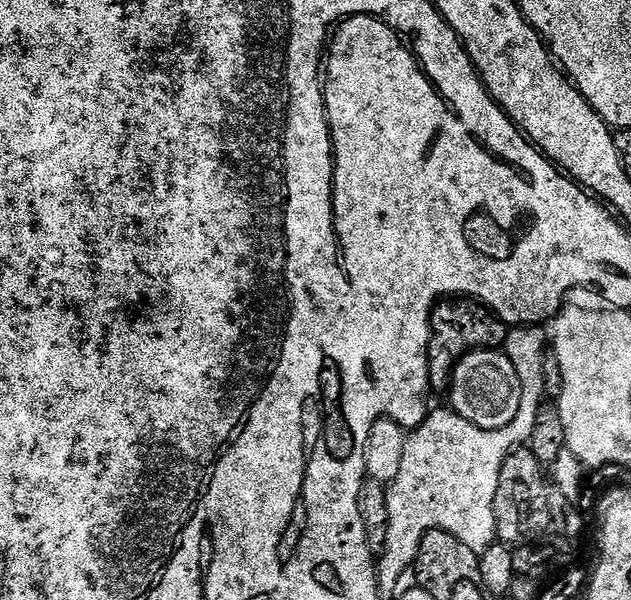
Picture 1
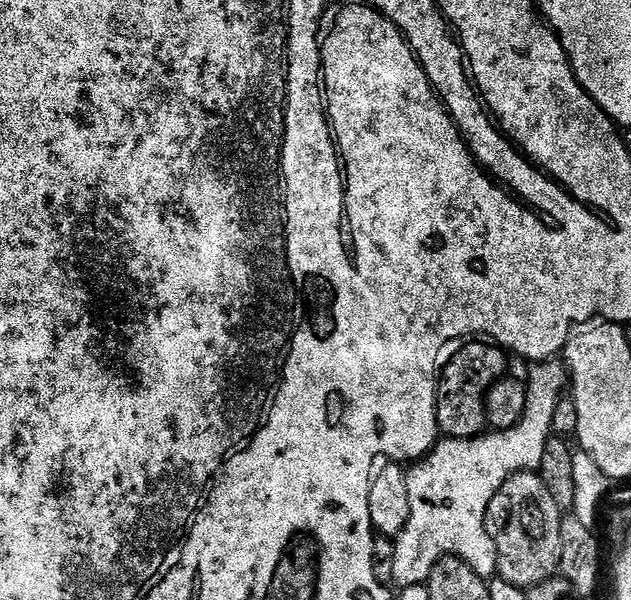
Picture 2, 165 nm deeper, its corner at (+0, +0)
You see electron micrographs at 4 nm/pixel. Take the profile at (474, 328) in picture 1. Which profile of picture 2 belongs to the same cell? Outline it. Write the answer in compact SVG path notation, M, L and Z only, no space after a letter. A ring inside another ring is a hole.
M448 338L441 343L438 354L438 379L436 382L436 426L441 437L450 440L473 440L485 431L488 419L484 399L490 386L505 379L509 353L487 338Z

